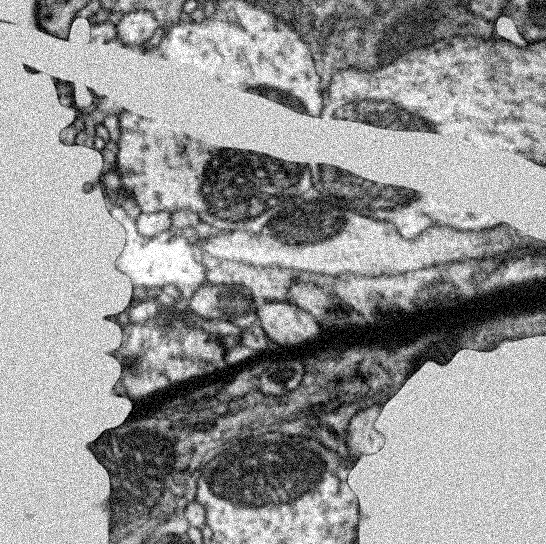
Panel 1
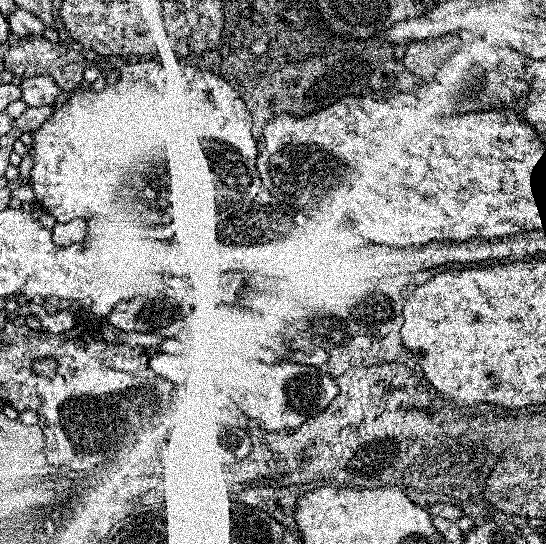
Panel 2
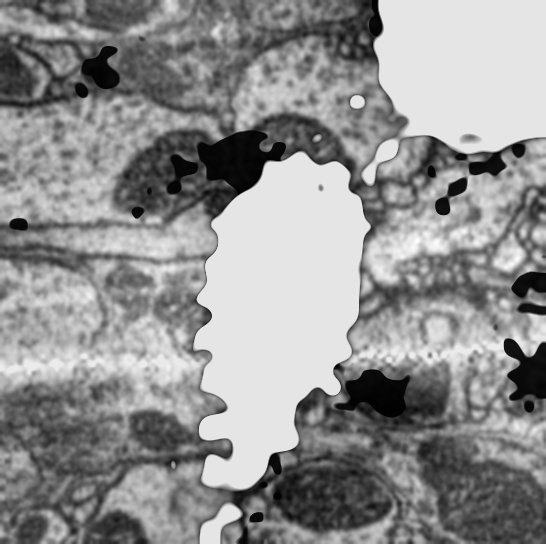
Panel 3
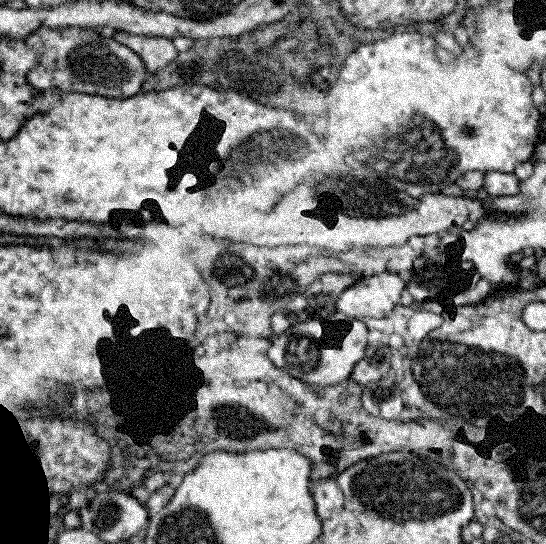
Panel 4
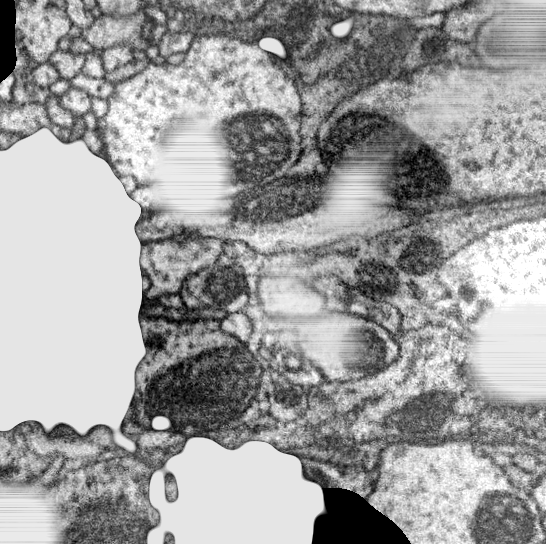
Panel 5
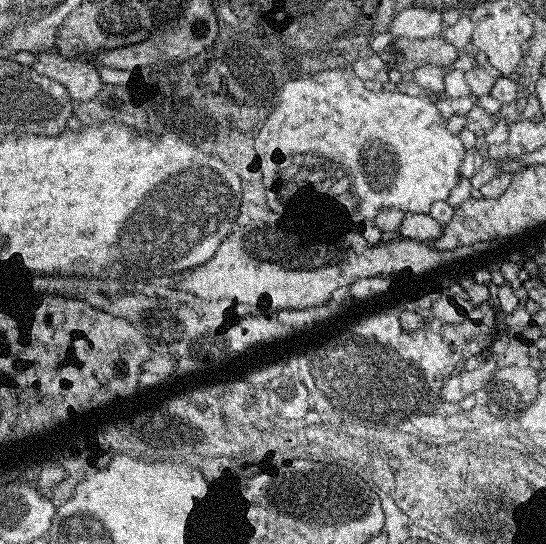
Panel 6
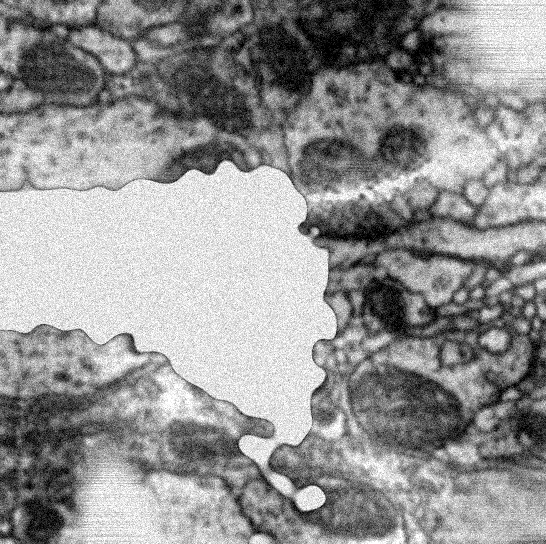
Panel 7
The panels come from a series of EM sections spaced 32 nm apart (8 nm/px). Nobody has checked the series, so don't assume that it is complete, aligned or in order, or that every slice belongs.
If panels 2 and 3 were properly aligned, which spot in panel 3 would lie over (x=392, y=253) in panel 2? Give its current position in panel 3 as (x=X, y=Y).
(x=93, y=233)

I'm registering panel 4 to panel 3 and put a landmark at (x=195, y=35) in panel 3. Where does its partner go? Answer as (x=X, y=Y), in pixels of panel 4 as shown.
(x=289, y=32)

